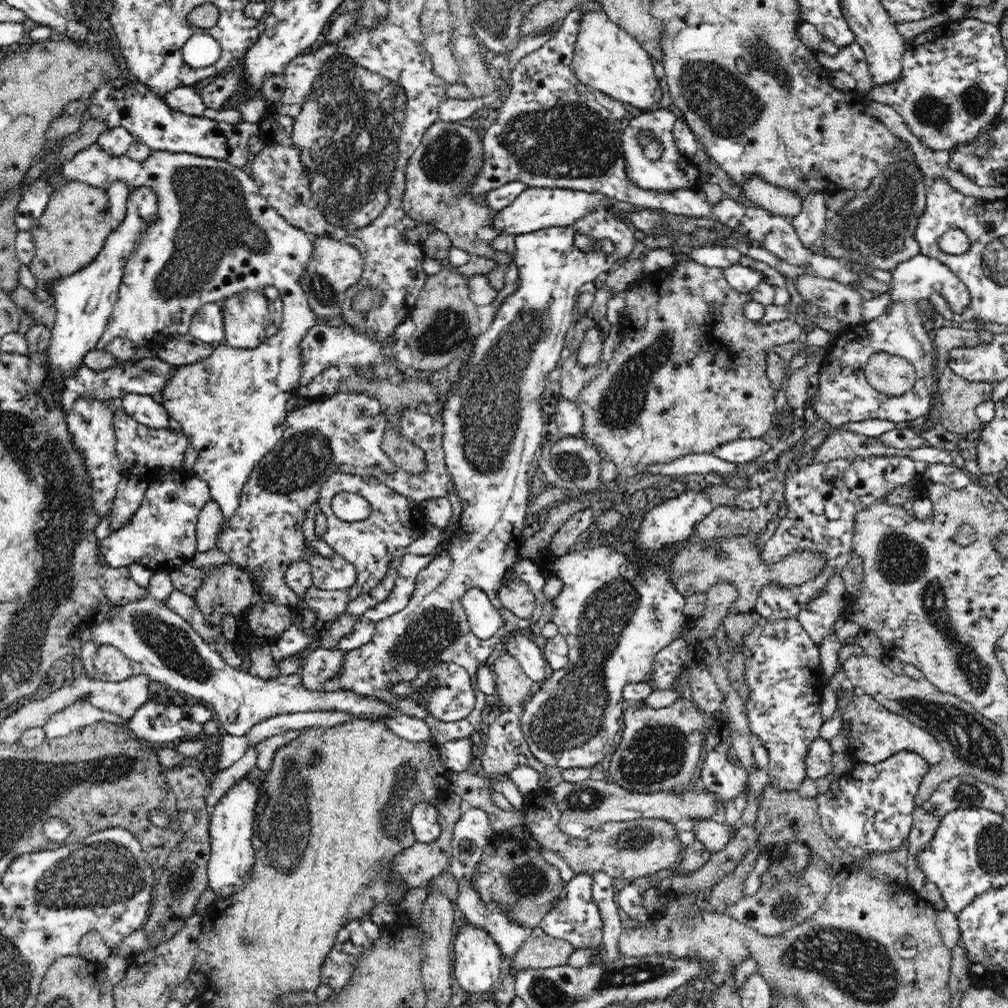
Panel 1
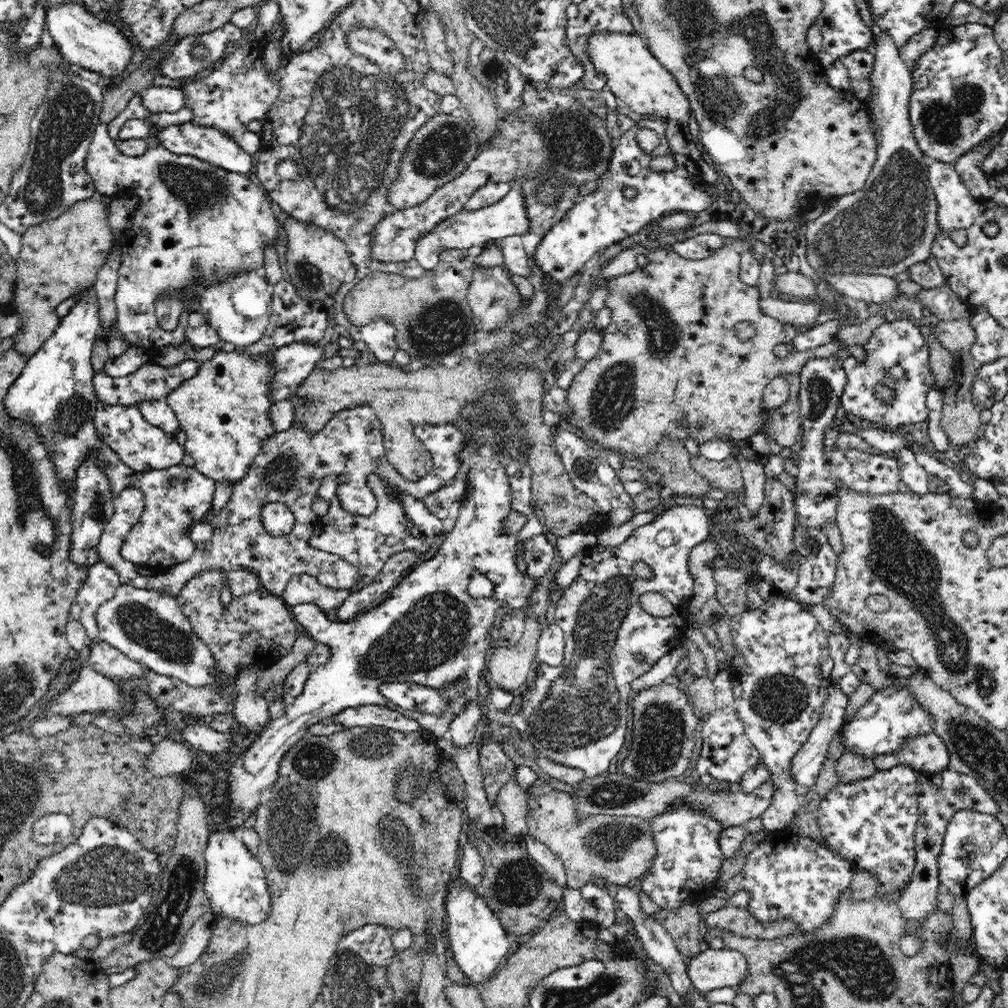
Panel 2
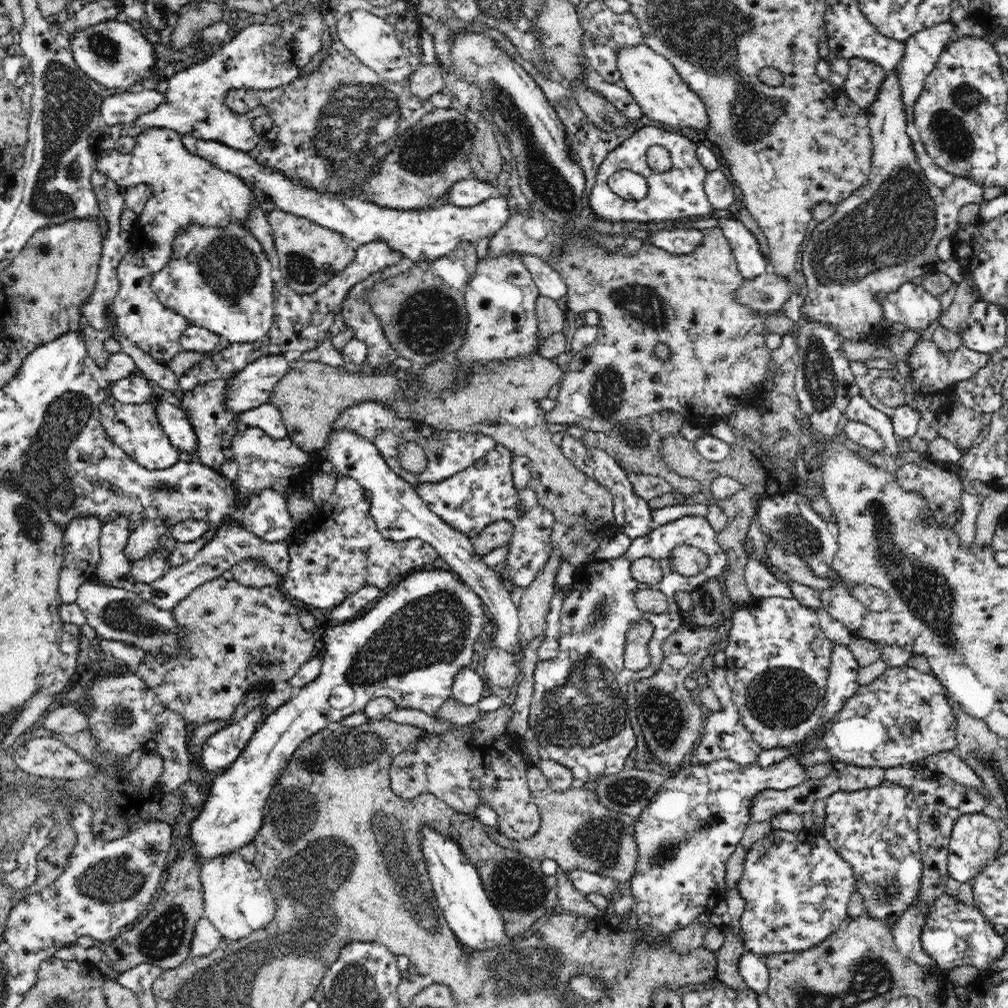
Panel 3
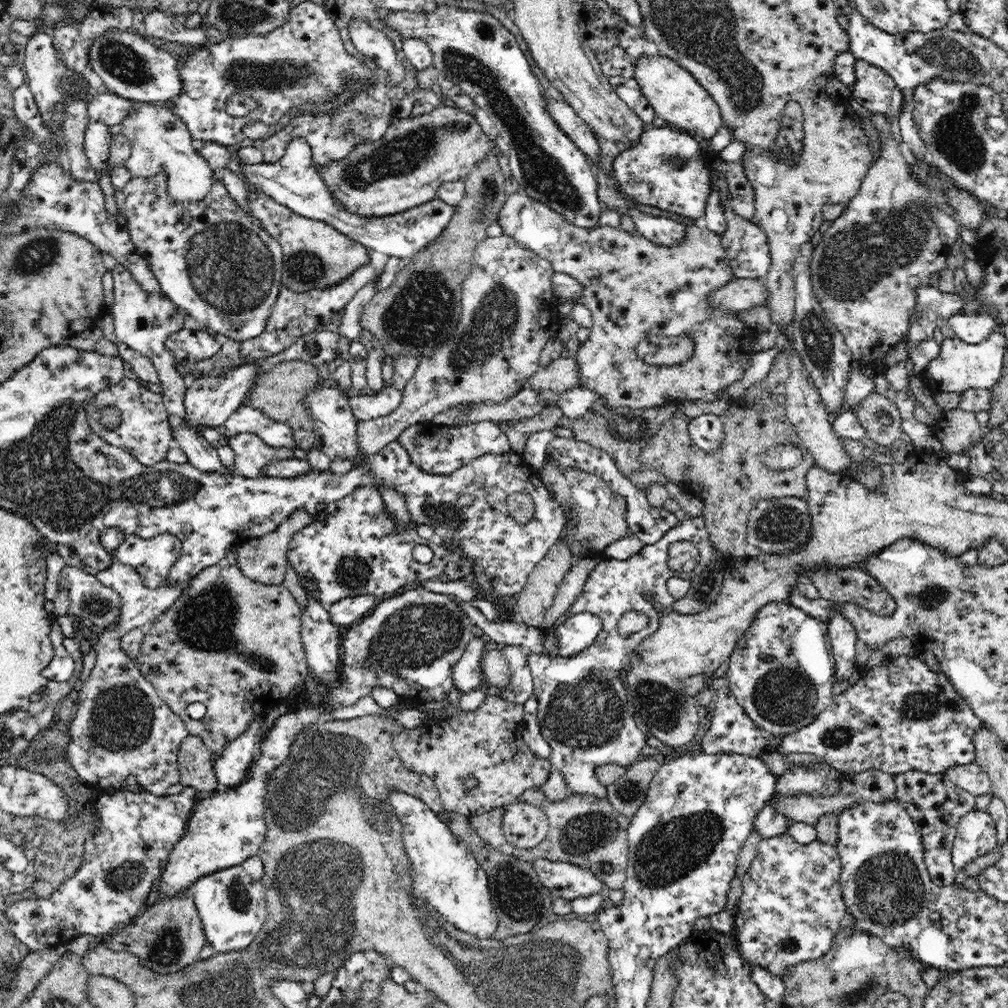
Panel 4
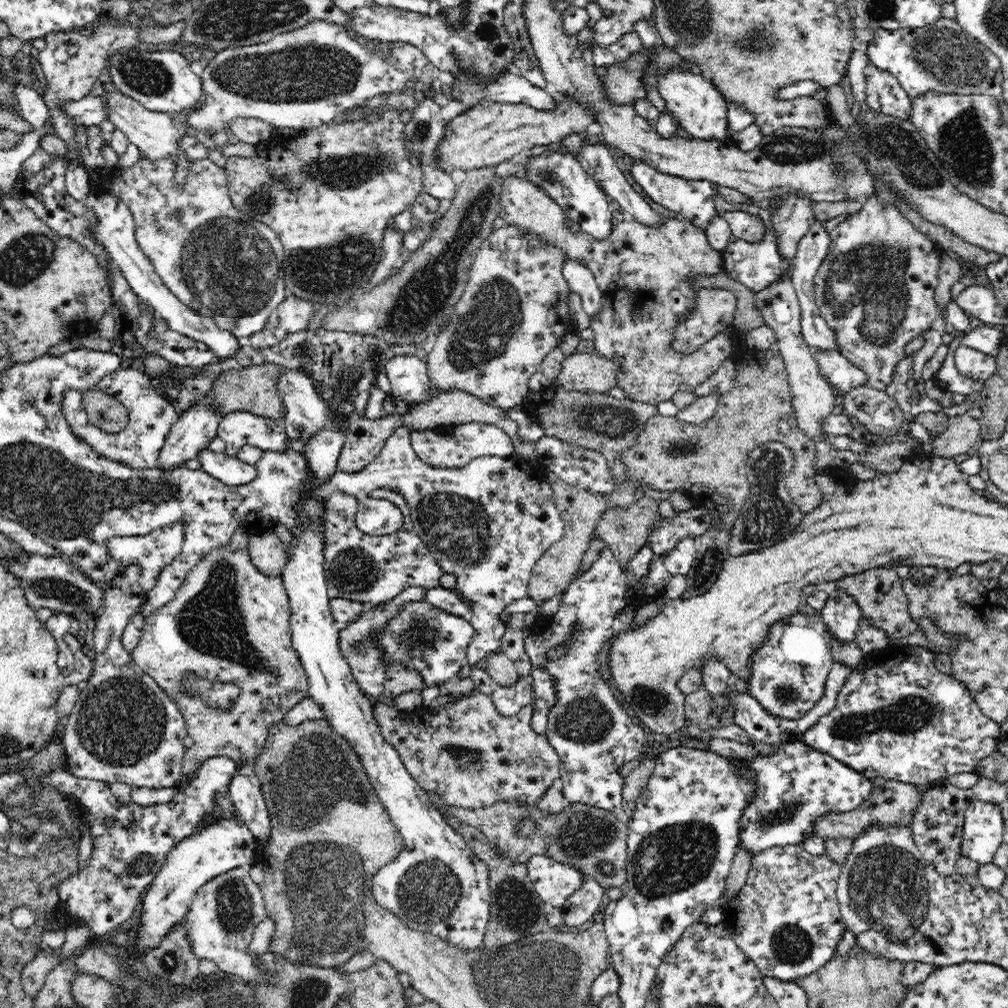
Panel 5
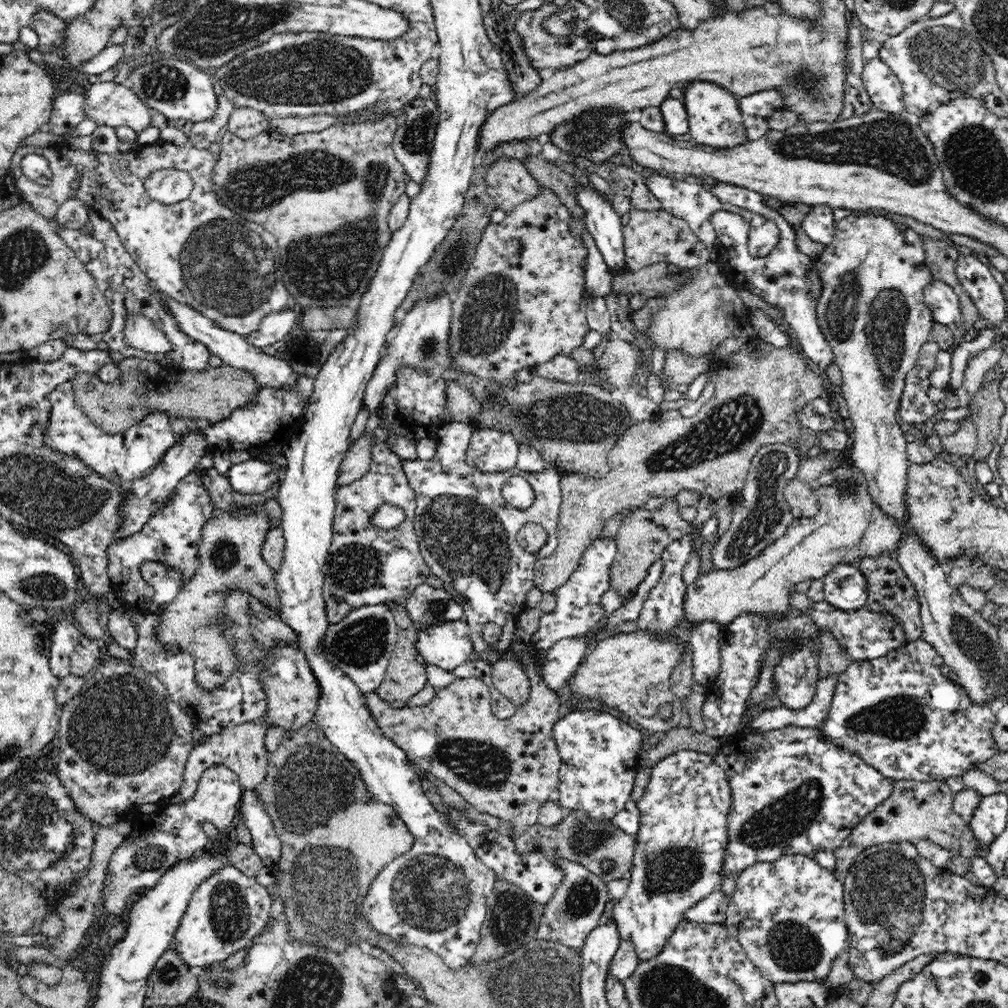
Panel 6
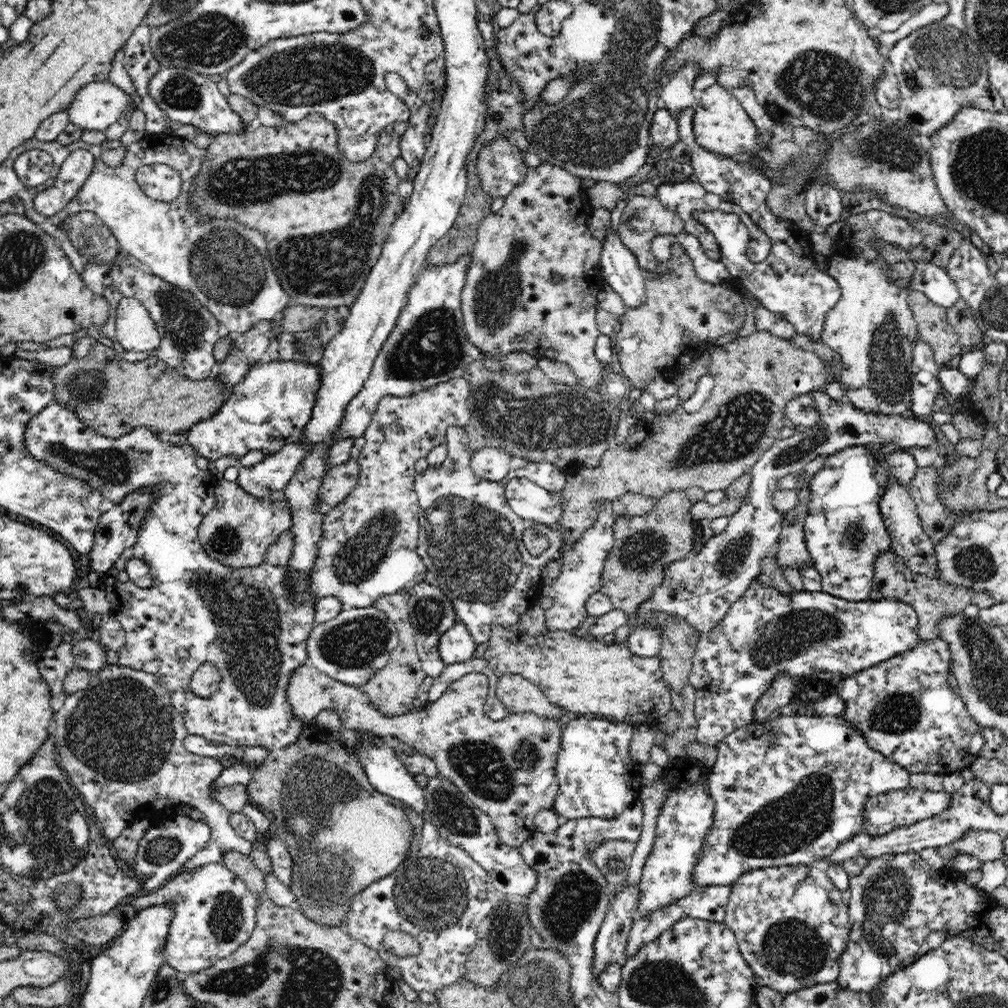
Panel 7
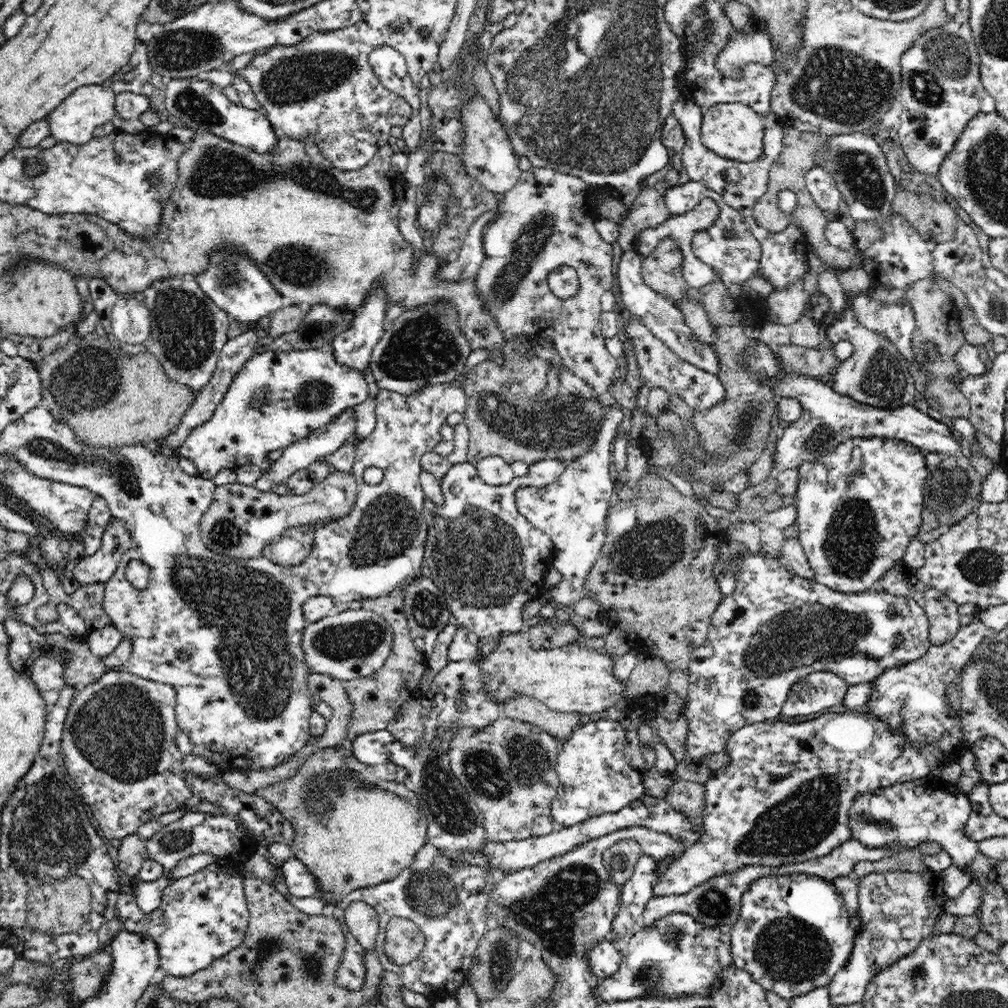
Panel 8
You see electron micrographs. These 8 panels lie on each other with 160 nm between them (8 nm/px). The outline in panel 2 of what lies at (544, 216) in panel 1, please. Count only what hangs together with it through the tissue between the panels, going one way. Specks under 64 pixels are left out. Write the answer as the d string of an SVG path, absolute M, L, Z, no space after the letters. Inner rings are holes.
M514 186L496 204L490 204L486 208L476 210L460 210L450 217L445 217L440 224L436 224L436 228L429 229L424 236L417 238L415 259L425 271L432 270L438 265L440 256L446 251L452 249L468 250L472 246L481 246L484 249L488 241L526 234L528 228L530 228L530 220L526 213L526 204L524 204L524 192L521 187Z

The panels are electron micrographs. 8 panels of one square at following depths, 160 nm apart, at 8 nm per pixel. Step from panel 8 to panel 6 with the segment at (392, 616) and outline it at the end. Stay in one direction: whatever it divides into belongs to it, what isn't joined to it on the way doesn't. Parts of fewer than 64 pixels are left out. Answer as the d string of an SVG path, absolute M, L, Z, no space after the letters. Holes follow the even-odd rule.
M403 600L387 601L390 611L394 615L398 625L398 638L395 644L394 652L389 658L388 668L384 674L384 680L380 682L380 686L376 688L375 693L388 705L394 708L402 708L407 706L408 700L412 698L419 690L428 684L426 669L419 659L416 652L415 644L417 643L417 630L413 625L412 618L408 617L404 611Z

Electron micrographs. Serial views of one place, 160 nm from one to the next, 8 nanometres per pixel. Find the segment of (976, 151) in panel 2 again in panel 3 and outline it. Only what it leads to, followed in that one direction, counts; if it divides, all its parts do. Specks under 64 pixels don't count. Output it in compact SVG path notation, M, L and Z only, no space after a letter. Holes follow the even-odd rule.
M887 73L886 79L883 80L882 90L878 94L878 98L870 107L866 108L868 113L868 126L871 132L872 139L872 158L870 172L868 174L868 180L858 189L856 189L847 199L844 199L840 204L836 205L835 212L826 220L819 222L816 226L813 226L812 232L809 234L809 239L802 252L802 267L804 275L806 276L808 286L805 289L805 302L800 307L800 317L801 319L806 319L806 321L818 321L822 324L830 324L833 328L840 333L843 338L850 338L850 340L866 340L866 342L878 342L872 338L872 334L876 332L884 332L886 328L890 328L890 322L876 322L876 320L886 320L884 317L884 309L882 305L882 298L890 292L896 292L902 284L910 283L912 279L924 276L934 270L938 270L943 274L946 274L955 285L960 284L964 279L964 272L962 267L958 264L954 258L947 261L940 261L937 254L937 246L939 242L942 242L946 236L951 236L955 233L958 224L958 214L960 214L960 208L966 206L966 204L981 204L984 201L984 189L972 179L956 178L953 184L948 184L948 188L942 189L938 188L935 184L932 184L931 180L926 178L920 163L916 160L916 151L912 147L912 139L907 133L908 117L904 114L904 103L900 98L900 81L898 81L898 75Z

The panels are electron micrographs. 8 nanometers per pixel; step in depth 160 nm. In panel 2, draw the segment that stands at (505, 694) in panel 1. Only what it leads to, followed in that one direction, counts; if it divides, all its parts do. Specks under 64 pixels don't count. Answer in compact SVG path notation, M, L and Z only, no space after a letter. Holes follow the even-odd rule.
M529 613L524 619L525 628L518 644L510 648L498 645L485 671L492 685L512 694L520 693L526 687L526 678L536 659L537 644L542 632L534 613Z

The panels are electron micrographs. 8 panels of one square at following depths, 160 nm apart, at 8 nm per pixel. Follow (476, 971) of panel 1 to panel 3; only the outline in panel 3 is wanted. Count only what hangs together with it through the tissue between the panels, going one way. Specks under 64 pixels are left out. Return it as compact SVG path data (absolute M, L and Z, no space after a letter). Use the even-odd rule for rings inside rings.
M424 824L420 826L420 848L438 906L463 948L473 952L505 943L504 919L488 898L476 866L472 865L460 845L436 832L430 824Z

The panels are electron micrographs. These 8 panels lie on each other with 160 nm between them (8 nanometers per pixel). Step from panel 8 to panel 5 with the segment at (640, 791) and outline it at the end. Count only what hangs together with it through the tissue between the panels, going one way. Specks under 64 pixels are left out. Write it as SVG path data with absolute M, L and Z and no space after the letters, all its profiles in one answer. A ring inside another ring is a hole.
M682 538L673 551L659 556L658 559L652 559L645 579L638 581L630 568L622 569L613 552L604 548L600 551L598 560L594 560L586 572L578 573L567 586L558 612L552 616L541 617L536 625L528 628L525 653L530 657L531 668L543 668L553 678L556 704L549 710L545 736L562 761L560 772L560 780L563 782L562 793L569 803L586 804L612 812L616 816L624 811L623 784L626 778L620 776L619 768L636 760L649 743L644 734L646 729L632 722L628 712L620 705L620 700L616 699L616 691L612 691L608 681L600 674L598 656L604 650L604 644L610 642L614 636L638 627L632 623L638 608L661 596L670 579L688 574L695 562L697 551L695 538ZM556 645L562 645L566 652L550 662L545 654L548 649Z

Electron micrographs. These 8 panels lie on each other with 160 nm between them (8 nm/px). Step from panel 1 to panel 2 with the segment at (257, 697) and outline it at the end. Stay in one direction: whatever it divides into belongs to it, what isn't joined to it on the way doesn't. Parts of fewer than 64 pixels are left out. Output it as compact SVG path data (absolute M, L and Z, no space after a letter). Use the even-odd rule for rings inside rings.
M121 584L114 594L114 598L100 604L96 610L96 623L98 623L98 637L111 644L126 656L138 660L146 669L153 670L160 676L175 677L191 686L212 685L213 658L208 645L198 638L188 622L186 615L178 604L177 597L166 595L164 591L149 591L145 586L134 588L132 585Z

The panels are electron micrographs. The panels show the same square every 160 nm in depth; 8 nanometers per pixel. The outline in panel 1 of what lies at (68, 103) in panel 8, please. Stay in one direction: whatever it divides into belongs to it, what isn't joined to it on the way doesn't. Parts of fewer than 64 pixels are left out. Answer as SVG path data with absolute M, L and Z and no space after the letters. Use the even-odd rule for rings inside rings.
M96 143L84 150L80 150L78 154L75 154L67 160L61 166L61 176L63 180L80 181L92 185L102 190L107 188L115 182L115 180L122 180L130 188L134 187L148 187L148 190L152 191L156 195L157 200L157 212L156 217L145 226L144 232L140 232L140 236L137 237L136 246L133 250L132 257L129 258L124 268L124 277L122 278L119 294L114 304L112 315L110 316L106 331L99 338L96 349L103 351L108 343L112 339L118 337L122 339L130 339L136 346L146 347L148 344L160 344L168 340L168 337L174 337L177 334L189 333L192 318L198 313L200 307L206 303L215 303L224 300L224 298L232 297L233 294L242 293L248 290L260 290L262 292L267 287L274 287L278 289L280 293L279 298L283 302L282 322L279 326L278 333L273 337L267 337L267 339L257 346L255 349L243 349L243 348L232 348L226 344L217 344L213 353L208 358L202 359L196 364L187 364L182 366L175 366L172 376L167 380L164 390L162 390L159 401L165 407L169 416L174 418L180 423L183 433L188 439L189 446L191 449L198 452L197 460L193 466L193 469L202 480L208 483L209 491L211 494L211 500L217 502L220 505L220 510L223 514L223 524L220 528L220 534L222 531L226 531L228 525L228 518L234 516L234 512L238 509L239 502L241 499L241 490L251 475L252 469L255 468L256 464L260 462L270 452L284 434L285 420L288 416L288 411L285 410L286 402L296 396L299 388L297 388L297 381L302 376L302 359L300 359L300 340L304 338L304 334L308 333L310 328L317 326L322 321L318 319L315 313L311 310L308 304L306 294L301 289L301 278L305 274L306 265L313 256L312 238L309 233L304 230L296 228L288 221L280 216L280 213L274 210L266 198L261 195L260 187L255 183L255 180L250 175L246 174L241 168L236 168L232 164L220 159L213 159L208 157L201 157L198 155L188 153L172 153L166 151L156 151L152 156L148 156L146 160L137 161L128 158L127 154L122 156L112 156L108 154L103 148L100 148Z

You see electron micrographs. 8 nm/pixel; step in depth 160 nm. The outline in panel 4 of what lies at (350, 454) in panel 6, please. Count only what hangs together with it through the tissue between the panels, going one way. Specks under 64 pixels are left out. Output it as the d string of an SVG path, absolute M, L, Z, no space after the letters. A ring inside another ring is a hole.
M502 234L498 237L486 237L481 243L477 246L475 251L475 256L473 259L473 264L471 265L471 274L464 280L462 284L461 291L461 318L460 323L457 325L457 328L452 333L452 336L448 338L446 344L440 345L440 348L436 348L432 352L432 356L419 358L418 368L414 373L414 376L409 380L406 388L403 390L403 398L401 403L398 405L395 411L392 411L392 414L386 416L381 416L374 420L360 420L357 421L357 430L356 430L356 448L358 450L356 456L354 457L341 457L338 460L331 462L330 472L336 474L348 474L350 470L356 468L356 462L362 462L366 459L368 455L376 454L380 452L387 444L390 444L392 441L396 441L399 434L402 434L409 426L413 424L432 422L433 416L436 416L439 412L444 412L448 407L456 406L458 404L465 403L490 403L490 404L502 404L505 403L508 399L516 396L518 392L524 389L524 383L528 378L531 378L532 375L535 375L540 368L540 352L542 349L550 342L552 339L557 338L558 328L560 326L560 321L564 315L558 313L558 299L556 299L556 294L552 291L552 278L556 274L556 270L550 265L550 262L538 257L534 252L523 248L521 244L518 244L511 236L506 236Z

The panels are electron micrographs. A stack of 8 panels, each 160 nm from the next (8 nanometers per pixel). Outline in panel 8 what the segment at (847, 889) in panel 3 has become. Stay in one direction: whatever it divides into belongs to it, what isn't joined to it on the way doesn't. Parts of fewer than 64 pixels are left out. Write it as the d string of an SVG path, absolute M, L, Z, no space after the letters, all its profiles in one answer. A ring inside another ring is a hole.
M790 874L764 876L750 884L741 896L739 917L731 926L733 964L751 974L764 990L775 992L787 1001L811 990L828 987L834 975L846 966L855 943L852 917L834 884L818 876Z

